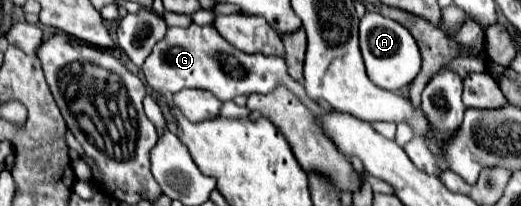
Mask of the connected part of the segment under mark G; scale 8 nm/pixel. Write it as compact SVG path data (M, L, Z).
M191 24L187 28L167 28L163 40L159 40L143 64L143 74L147 84L163 96L173 96L183 88L199 88L211 92L221 102L233 100L237 96L251 94L269 94L277 86L291 90L303 106L307 106L316 116L322 116L324 110L307 94L303 84L289 78L285 60L265 54L247 54L231 46L213 26Z

